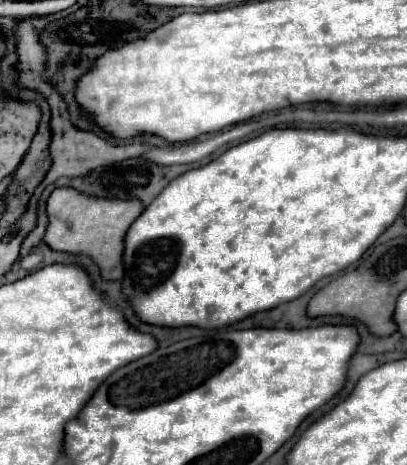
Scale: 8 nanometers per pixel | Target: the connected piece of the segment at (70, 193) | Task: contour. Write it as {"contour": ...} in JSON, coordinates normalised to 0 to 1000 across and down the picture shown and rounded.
{"contour":[[[143,402],[118,424],[118,497],[108,518],[138,540],[167,544],[211,544],[251,578],[256,600],[300,600],[305,596],[305,510],[354,454],[354,437],[339,428],[256,428],[226,424],[177,402]]]}

